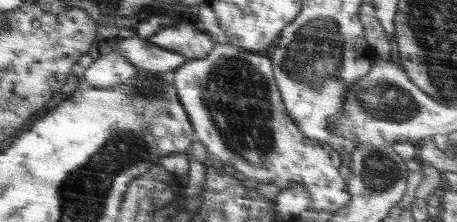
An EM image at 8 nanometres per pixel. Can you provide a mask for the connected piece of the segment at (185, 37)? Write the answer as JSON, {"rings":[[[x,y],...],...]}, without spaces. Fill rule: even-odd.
{"rings":[[[171,24],[153,33],[147,39],[155,45],[181,53],[189,60],[201,59],[209,55],[215,46],[214,39],[206,31],[189,24]]]}

